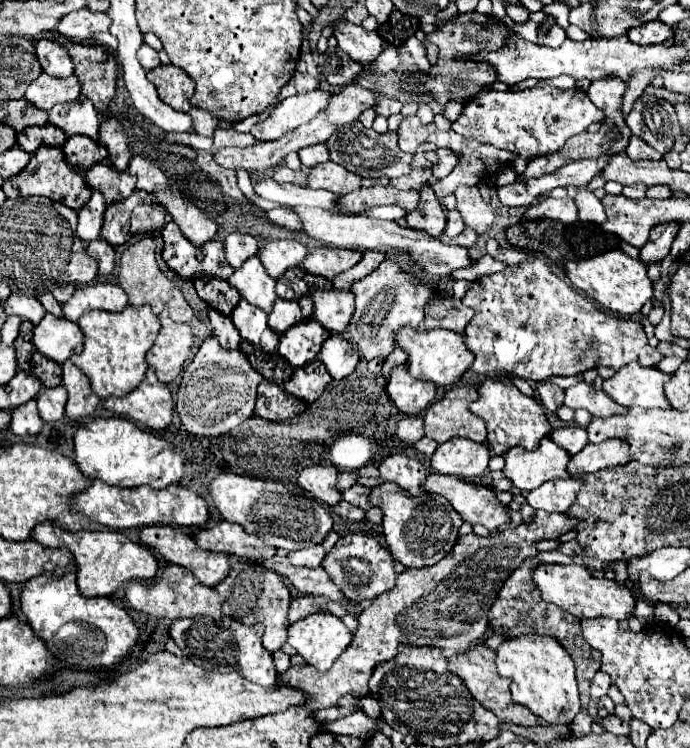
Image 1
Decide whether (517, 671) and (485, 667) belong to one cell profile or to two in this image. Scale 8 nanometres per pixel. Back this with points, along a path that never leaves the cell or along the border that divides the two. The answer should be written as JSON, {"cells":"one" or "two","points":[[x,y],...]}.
{"cells":"two","points":[[496,651],[495,662],[498,673],[512,680],[510,691],[513,702],[525,707],[526,711],[531,711],[540,721]]}

